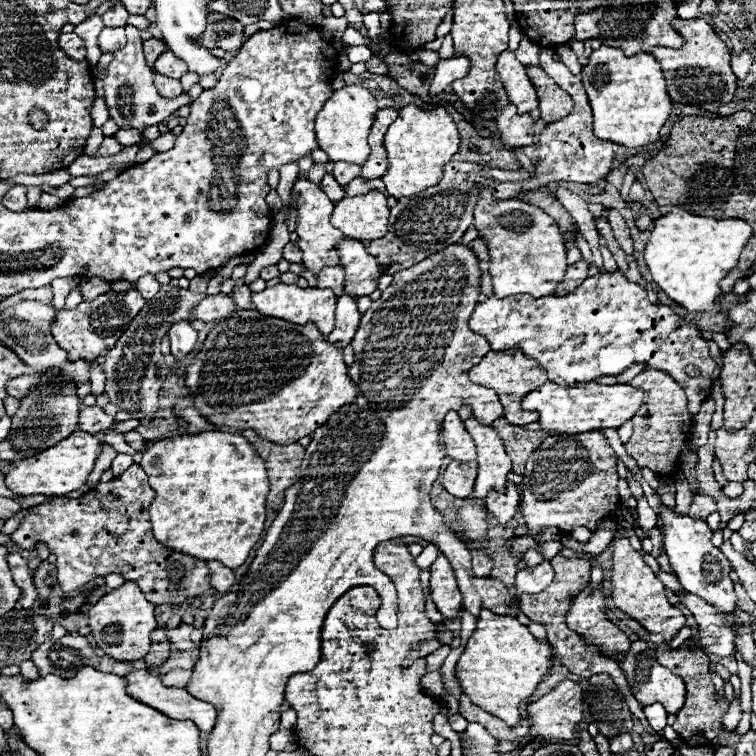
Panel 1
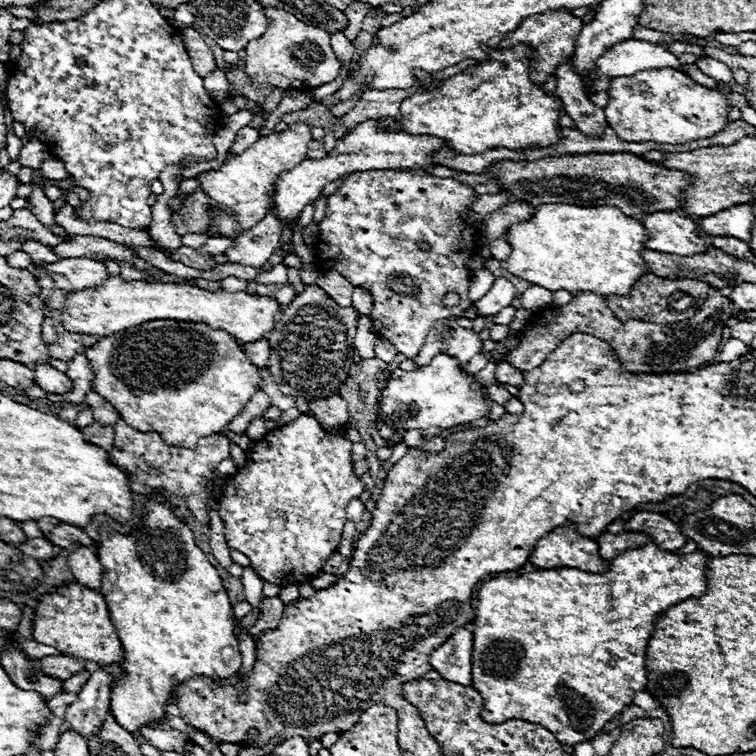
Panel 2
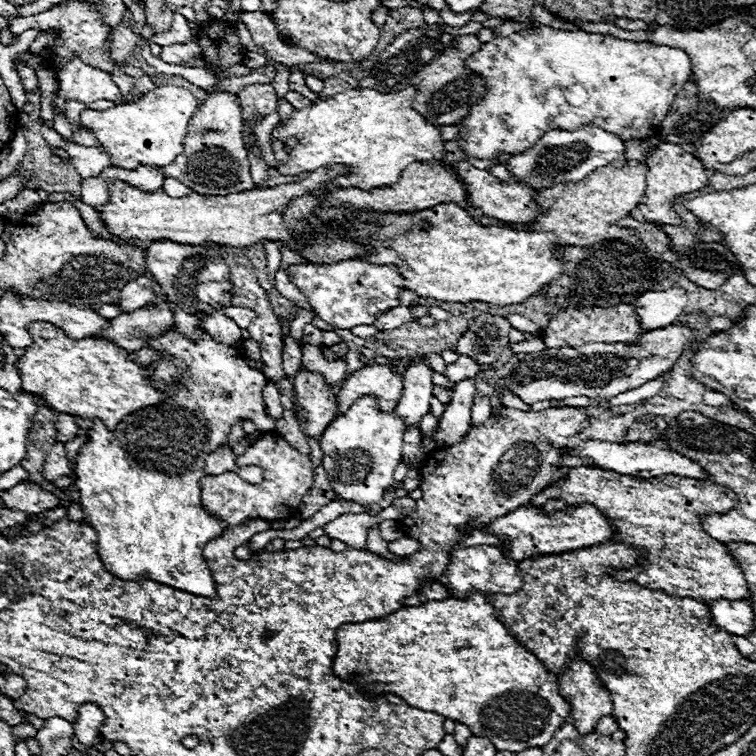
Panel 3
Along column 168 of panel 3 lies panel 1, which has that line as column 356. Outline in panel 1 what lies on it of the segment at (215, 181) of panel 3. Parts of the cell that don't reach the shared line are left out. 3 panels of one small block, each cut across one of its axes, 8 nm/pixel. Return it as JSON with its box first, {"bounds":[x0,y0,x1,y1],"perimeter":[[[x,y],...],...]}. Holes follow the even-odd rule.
{"bounds":[332,162,362,186],"perimeter":[[[350,162],[334,164],[334,172],[332,172],[332,176],[340,182],[340,186],[346,186],[350,180],[358,178],[358,174],[362,174],[362,166],[354,166]]]}

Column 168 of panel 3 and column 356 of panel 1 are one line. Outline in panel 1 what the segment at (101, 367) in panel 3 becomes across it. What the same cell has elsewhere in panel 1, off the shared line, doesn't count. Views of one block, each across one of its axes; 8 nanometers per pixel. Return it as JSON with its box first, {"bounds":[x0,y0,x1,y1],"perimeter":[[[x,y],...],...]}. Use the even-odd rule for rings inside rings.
{"bounds":[186,310,358,444],"perimeter":[[[238,310],[230,318],[218,322],[208,334],[202,350],[186,368],[186,386],[190,388],[194,406],[208,422],[214,422],[214,426],[250,428],[272,442],[294,444],[302,436],[310,436],[330,414],[358,396],[346,372],[348,366],[342,360],[342,350],[330,344],[312,322],[294,326],[292,322],[266,318],[258,314],[258,310]]]}

